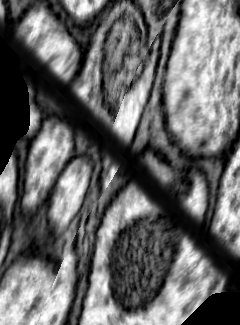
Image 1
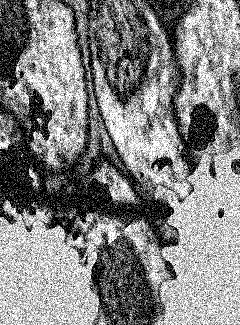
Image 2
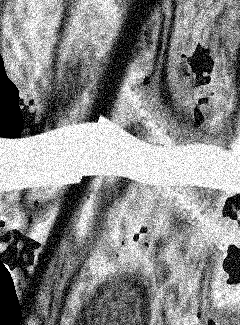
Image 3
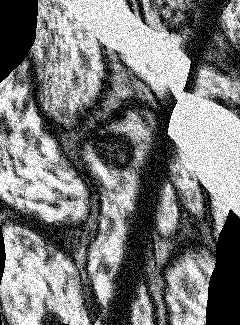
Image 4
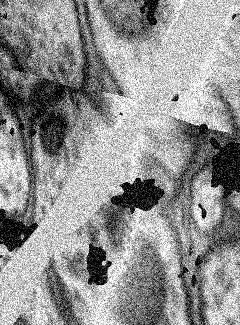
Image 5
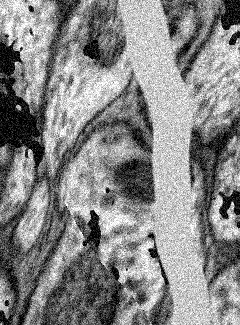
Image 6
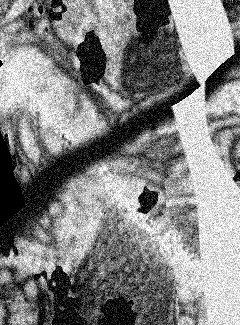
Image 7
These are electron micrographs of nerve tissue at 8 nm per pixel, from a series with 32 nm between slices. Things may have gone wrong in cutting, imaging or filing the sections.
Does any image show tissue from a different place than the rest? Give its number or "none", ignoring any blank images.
7

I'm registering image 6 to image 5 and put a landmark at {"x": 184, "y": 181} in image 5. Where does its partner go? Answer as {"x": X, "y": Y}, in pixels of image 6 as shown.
{"x": 53, "y": 197}

